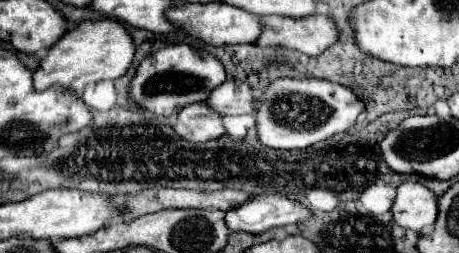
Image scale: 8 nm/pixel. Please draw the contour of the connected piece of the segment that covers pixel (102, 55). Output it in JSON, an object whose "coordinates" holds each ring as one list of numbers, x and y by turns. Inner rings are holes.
{"coordinates":[[113,19,83,21,75,29,67,31,53,47,49,47,47,57,41,59,39,67,33,73,35,91,45,91,53,85,69,89,75,97,83,97,83,91,89,83,103,79,117,79,127,73,135,55,133,39,125,27]]}

